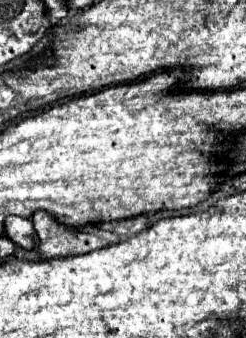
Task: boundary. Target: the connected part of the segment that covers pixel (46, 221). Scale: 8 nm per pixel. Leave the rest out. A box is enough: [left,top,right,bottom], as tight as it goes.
[32,211,120,259]

